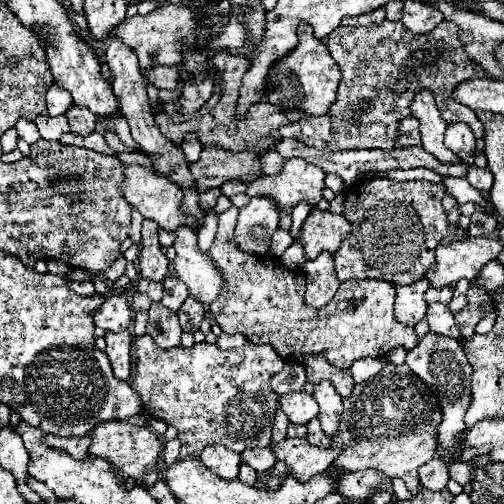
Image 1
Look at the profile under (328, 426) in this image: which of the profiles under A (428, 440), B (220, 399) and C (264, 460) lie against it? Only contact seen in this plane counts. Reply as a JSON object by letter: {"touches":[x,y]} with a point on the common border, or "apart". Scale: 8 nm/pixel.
{"A":{"touches":[340,418]},"B":"apart","C":"apart"}

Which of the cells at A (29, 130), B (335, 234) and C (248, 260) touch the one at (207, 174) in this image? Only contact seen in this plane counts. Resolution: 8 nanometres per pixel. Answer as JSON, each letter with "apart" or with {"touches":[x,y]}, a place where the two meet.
{"A":"apart","B":"apart","C":"apart"}

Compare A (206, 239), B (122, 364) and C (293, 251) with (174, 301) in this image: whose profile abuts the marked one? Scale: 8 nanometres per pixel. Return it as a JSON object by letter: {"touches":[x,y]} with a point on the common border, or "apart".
{"A":"apart","B":"apart","C":"apart"}

